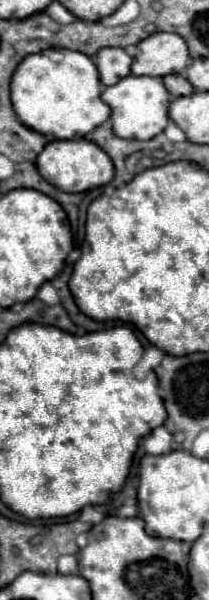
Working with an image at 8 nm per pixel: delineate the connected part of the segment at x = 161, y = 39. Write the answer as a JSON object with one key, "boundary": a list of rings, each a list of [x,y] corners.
{"boundary":[[[153,33],[137,43],[131,73],[163,77],[183,73],[191,57],[187,43],[177,33]]]}

